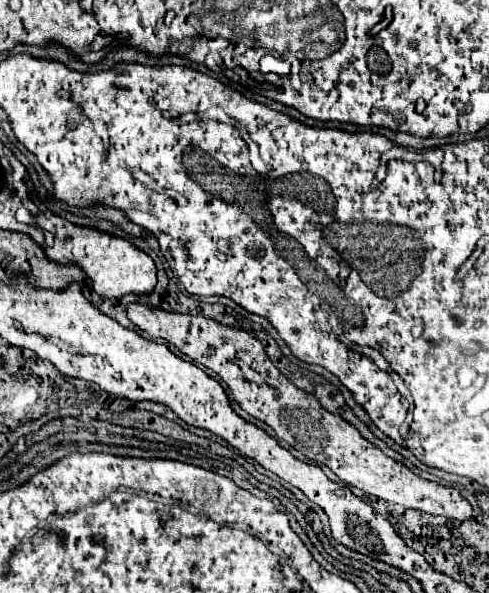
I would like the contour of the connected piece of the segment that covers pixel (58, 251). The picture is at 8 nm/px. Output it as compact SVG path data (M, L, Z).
M63 219L63 227L53 235L51 245L43 247L47 257L57 263L77 263L93 281L93 289L109 299L117 299L127 293L151 293L155 279L155 263L153 259L137 249L129 239L117 237L111 233L103 233L91 227L79 227Z

